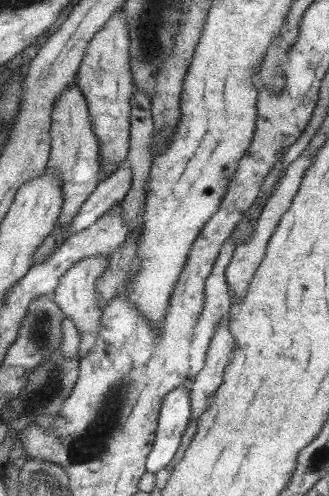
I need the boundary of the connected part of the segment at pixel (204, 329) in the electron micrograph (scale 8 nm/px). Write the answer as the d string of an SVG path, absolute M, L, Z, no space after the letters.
M227 241L214 262L206 287L205 304L202 306L201 316L194 327L193 342L190 350L190 369L187 379L193 380L197 372L204 366L208 343L215 327L221 319L226 318L231 304L230 291L226 282L226 268L234 257L235 247L239 242Z

